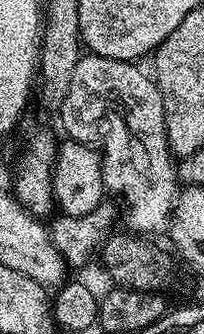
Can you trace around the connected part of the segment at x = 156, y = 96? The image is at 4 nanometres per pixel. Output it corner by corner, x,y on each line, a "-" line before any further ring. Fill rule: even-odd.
94,55
80,56
57,120
63,124
70,140
98,149
103,158
103,188
110,196
112,193
119,197
123,204
123,221
128,225
126,228
135,235
151,235
147,233
159,233
162,229
164,232
168,228
172,213
175,212
176,198
181,192
181,178
177,172
176,158
167,145
161,91
139,67
130,61

